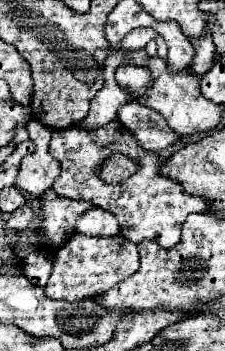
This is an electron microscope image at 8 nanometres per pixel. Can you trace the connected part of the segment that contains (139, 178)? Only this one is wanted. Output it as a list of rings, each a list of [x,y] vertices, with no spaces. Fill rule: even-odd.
[[[118,120],[104,124],[98,130],[54,130],[50,140],[50,154],[60,162],[62,172],[54,182],[54,192],[62,198],[72,200],[86,200],[94,206],[100,206],[112,212],[122,228],[122,236],[130,242],[138,244],[142,240],[152,240],[164,248],[172,248],[180,240],[180,230],[188,214],[192,212],[206,212],[208,204],[198,196],[188,196],[180,184],[160,176],[160,158],[154,152],[146,152],[136,144],[136,136],[124,128]],[[122,152],[124,156],[136,158],[140,170],[120,184],[108,184],[98,178],[98,168],[108,160],[108,156]]]

